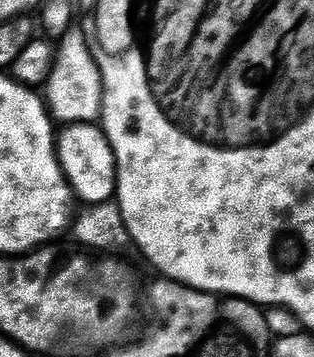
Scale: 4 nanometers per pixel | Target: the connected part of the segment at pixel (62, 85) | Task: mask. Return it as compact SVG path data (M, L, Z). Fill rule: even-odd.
M72 29L68 34L61 36L54 69L44 88L44 99L51 116L59 124L93 124L101 120L102 78L95 55L90 52L85 30Z

